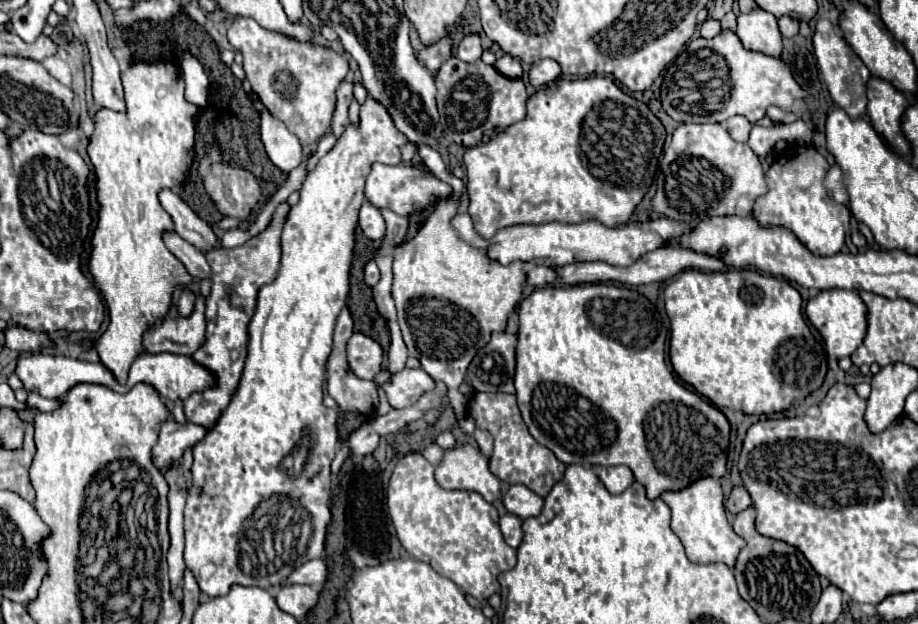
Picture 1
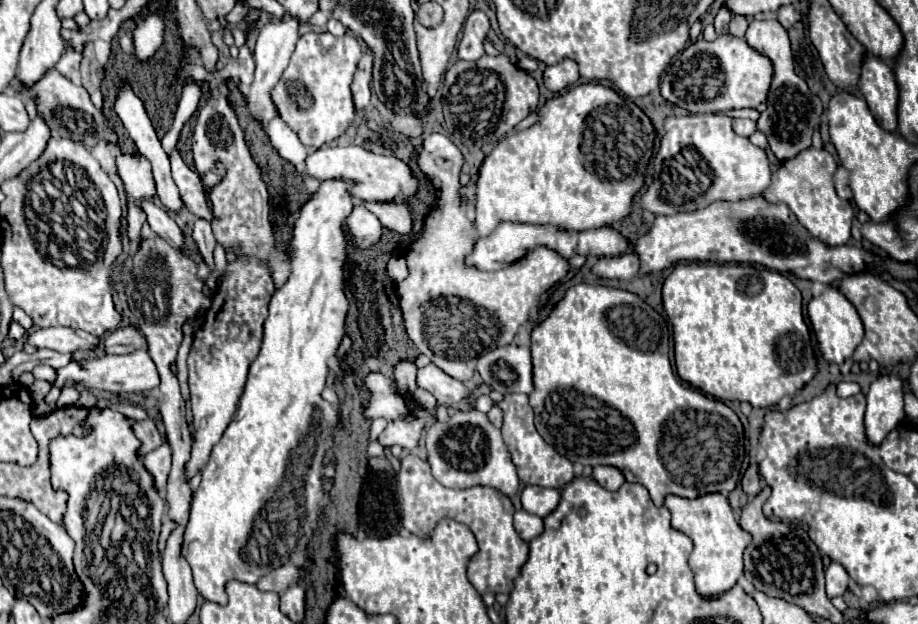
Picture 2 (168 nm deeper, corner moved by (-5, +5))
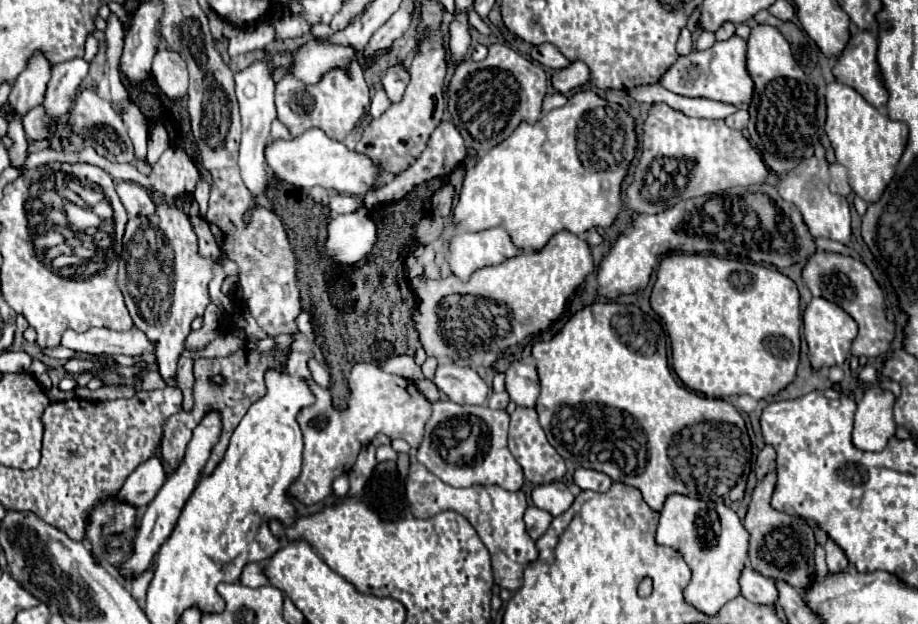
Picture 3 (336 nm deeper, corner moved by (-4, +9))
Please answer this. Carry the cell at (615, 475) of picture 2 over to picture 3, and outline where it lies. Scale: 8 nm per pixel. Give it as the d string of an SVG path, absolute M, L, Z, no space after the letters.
M577 468L575 472L575 484L581 490L593 490L593 492L607 492L613 484L613 480L597 470L591 468Z

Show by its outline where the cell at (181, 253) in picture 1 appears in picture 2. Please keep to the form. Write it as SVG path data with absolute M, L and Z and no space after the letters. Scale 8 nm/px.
M142 200L140 206L142 206L144 214L146 214L146 222L152 228L152 232L156 232L160 238L164 238L170 246L184 250L182 230L170 218L170 214L162 206L158 206L154 200Z

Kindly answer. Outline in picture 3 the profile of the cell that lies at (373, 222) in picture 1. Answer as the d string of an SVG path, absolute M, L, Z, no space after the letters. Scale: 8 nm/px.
M359 208L351 214L339 214L329 222L325 252L341 264L355 264L371 252L375 240L375 222L369 218L367 208Z

